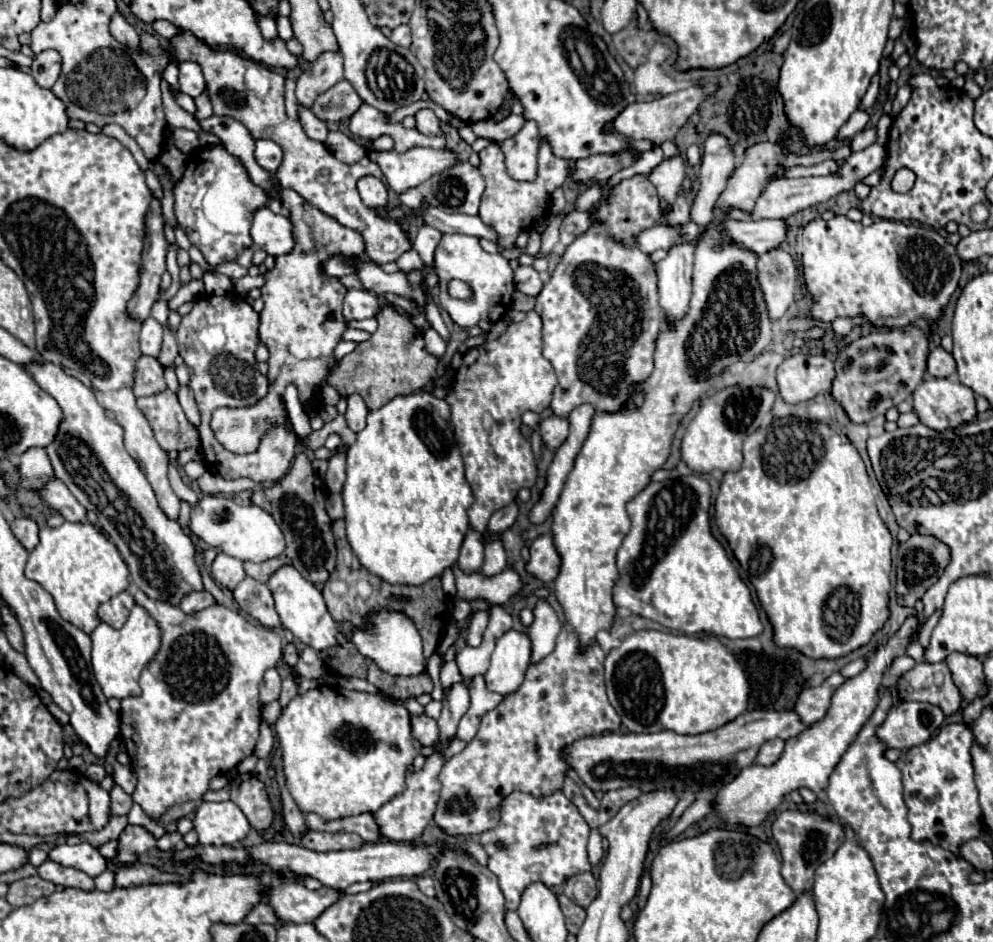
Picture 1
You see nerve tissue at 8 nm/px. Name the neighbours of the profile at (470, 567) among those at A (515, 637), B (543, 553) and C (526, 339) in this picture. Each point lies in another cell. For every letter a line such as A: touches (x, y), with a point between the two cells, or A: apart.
A: apart
B: apart
C: touches (476, 530)

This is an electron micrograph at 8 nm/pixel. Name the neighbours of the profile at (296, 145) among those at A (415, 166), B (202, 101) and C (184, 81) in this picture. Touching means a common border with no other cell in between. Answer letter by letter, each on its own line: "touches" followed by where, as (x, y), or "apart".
A: touches (376, 164)
B: touches (209, 101)
C: touches (199, 67)

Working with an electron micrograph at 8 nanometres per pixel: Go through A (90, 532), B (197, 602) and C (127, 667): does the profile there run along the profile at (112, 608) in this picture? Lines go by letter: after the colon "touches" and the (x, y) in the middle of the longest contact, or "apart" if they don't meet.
A: touches (106, 601)
B: apart
C: touches (122, 625)

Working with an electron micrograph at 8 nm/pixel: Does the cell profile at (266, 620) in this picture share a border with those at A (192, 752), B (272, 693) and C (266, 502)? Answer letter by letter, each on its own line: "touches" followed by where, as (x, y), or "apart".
A: touches (255, 620)
B: apart
C: touches (255, 579)

